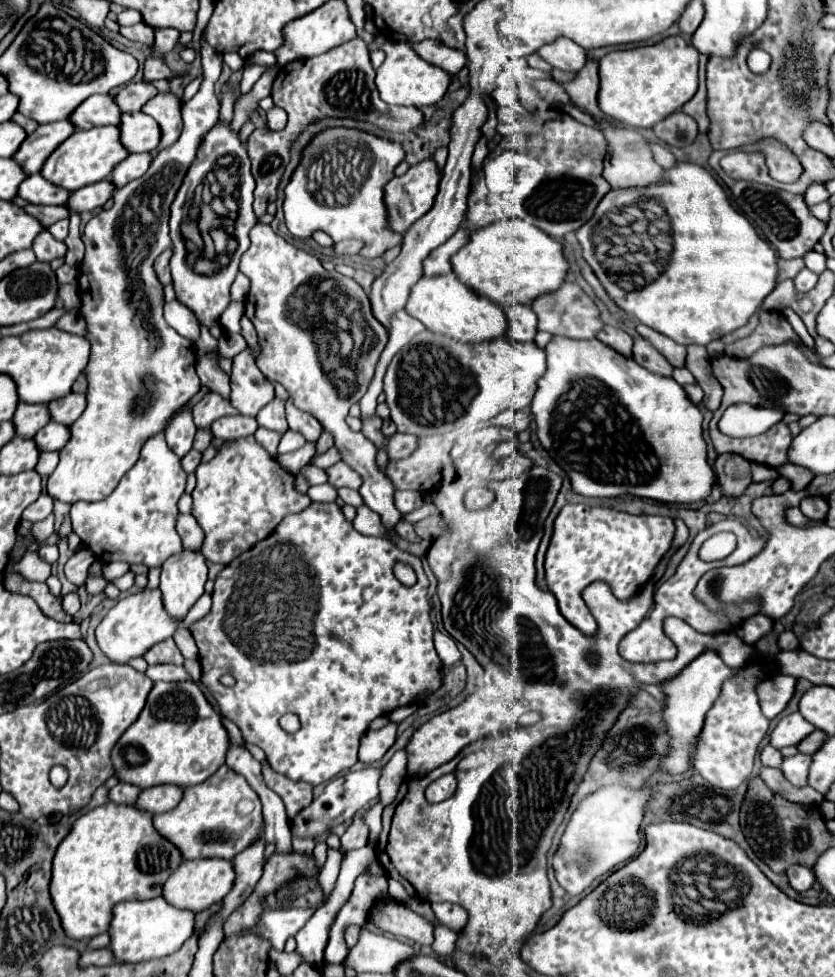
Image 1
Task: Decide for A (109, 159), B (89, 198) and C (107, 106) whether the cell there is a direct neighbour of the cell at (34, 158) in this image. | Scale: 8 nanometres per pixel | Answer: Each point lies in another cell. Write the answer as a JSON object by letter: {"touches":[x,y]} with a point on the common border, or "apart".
{"A":{"touches":[55,147]},"B":"apart","C":{"touches":[72,124]}}

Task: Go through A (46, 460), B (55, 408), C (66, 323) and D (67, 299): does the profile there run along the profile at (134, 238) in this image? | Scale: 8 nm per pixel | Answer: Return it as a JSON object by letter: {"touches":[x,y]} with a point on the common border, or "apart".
{"A":{"touches":[56,466]},"B":{"touches":[83,409]},"C":{"touches":[83,320]},"D":{"touches":[78,295]}}

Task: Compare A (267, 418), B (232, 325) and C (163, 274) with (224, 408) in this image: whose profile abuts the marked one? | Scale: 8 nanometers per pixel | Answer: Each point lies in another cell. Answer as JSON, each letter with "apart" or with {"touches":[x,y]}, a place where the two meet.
{"A":"apart","B":"apart","C":"apart"}

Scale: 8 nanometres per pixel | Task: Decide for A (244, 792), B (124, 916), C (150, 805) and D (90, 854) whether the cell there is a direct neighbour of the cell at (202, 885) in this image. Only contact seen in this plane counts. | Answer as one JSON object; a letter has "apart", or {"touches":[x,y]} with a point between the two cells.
{"A":{"touches":[206,858]},"B":{"touches":[176,906]},"C":"apart","D":{"touches":[169,876]}}

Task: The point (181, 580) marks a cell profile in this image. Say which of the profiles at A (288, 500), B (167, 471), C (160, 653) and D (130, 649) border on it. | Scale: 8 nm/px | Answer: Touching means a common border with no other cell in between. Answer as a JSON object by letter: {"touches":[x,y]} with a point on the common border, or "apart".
{"A":{"touches":[203,556]},"B":{"touches":[171,555]},"C":"apart","D":{"touches":[165,609]}}

